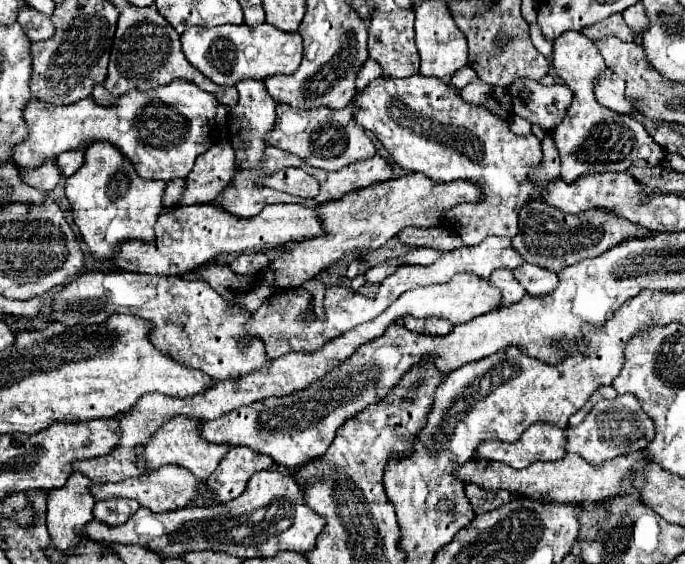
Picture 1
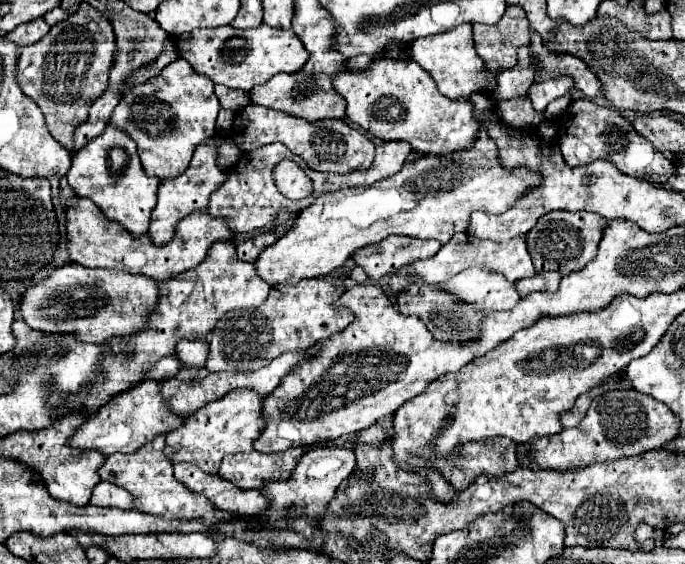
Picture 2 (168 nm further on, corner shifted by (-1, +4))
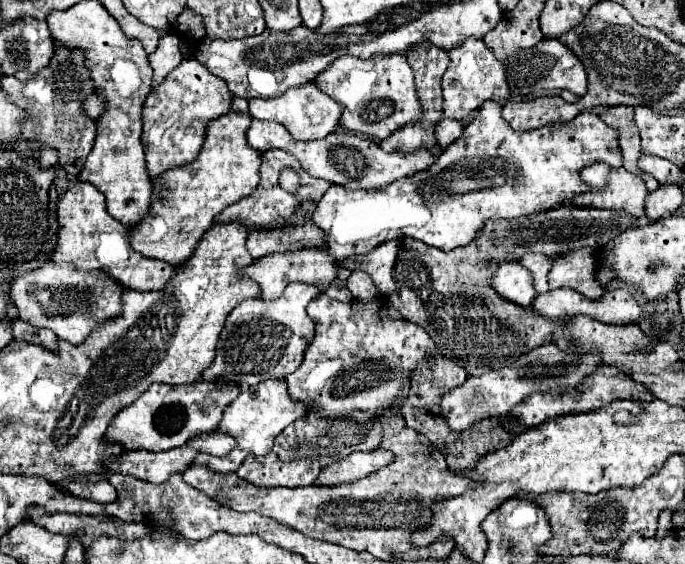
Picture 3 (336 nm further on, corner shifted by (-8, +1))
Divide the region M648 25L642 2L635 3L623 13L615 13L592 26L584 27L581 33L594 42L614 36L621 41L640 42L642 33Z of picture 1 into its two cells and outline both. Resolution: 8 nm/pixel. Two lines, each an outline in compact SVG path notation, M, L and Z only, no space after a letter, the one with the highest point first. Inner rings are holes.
M642 2L635 3L623 11L623 19L628 28L634 33L635 39L633 42L640 42L642 33L648 25L644 6Z
M615 13L615 15L604 19L604 21L584 27L581 29L581 33L593 39L594 42L610 36L626 42L633 42L633 39L635 39L634 33L632 33L631 29L624 22L623 13Z

